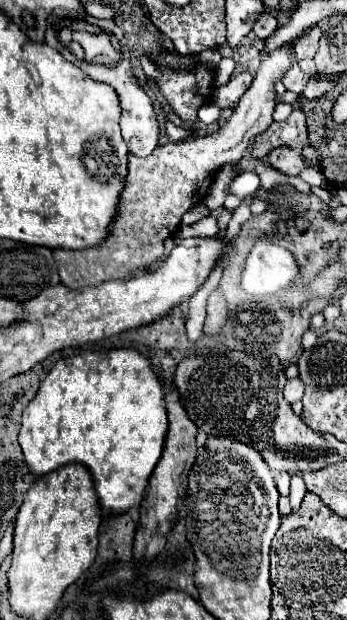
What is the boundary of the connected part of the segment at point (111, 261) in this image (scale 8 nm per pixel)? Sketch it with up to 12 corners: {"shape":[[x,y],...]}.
{"shape":[[297,39],[269,53],[207,137],[129,155],[107,241],[53,251],[73,289],[163,257],[219,169],[273,123]]}

